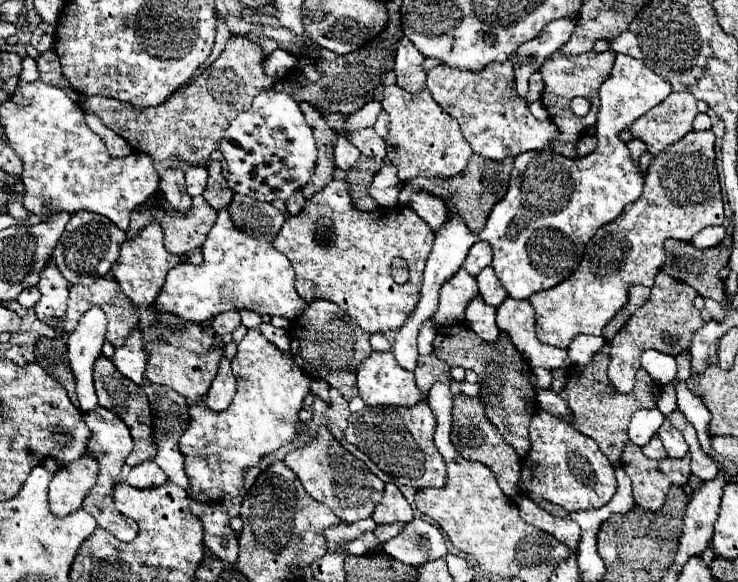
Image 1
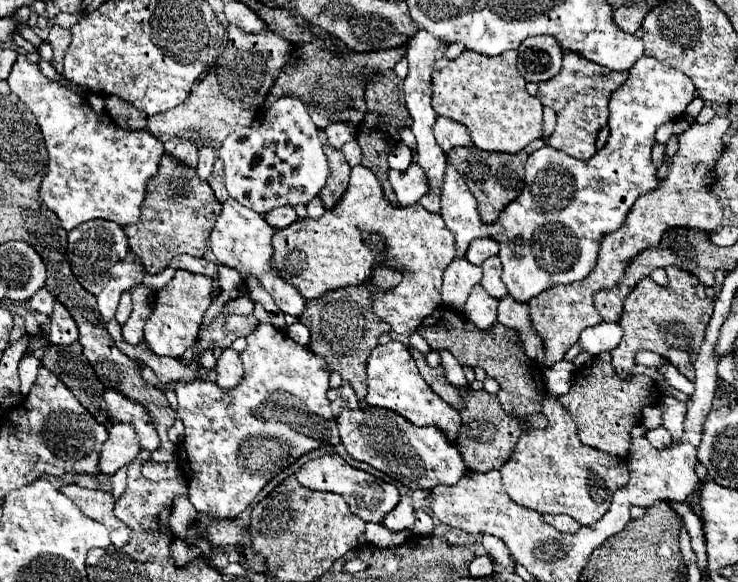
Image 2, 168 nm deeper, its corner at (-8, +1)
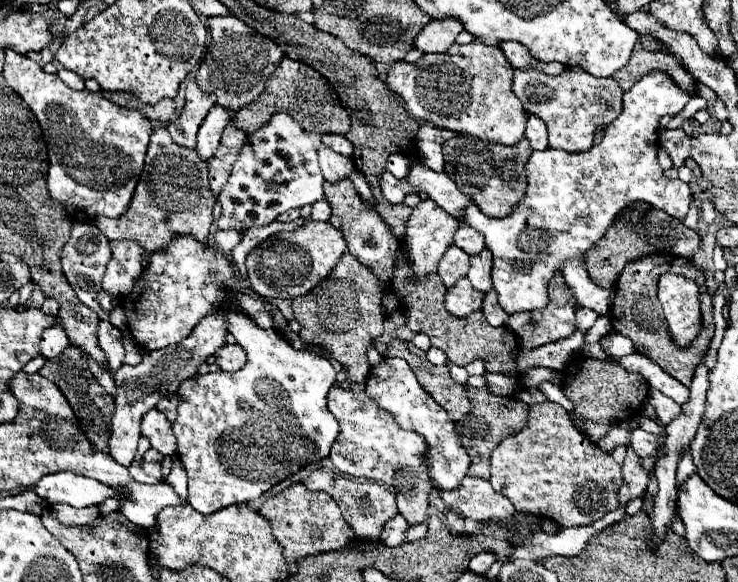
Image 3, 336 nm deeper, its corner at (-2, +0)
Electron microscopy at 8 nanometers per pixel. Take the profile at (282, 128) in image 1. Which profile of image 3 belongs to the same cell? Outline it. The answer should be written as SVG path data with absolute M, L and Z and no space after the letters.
M278 111L268 123L248 135L238 149L230 179L218 195L218 201L222 203L218 227L268 225L288 209L304 207L322 199L322 181L314 141L286 111Z

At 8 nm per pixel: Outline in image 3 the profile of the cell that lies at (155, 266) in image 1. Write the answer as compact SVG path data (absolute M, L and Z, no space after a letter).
M100 321L98 341L100 341L100 347L106 353L106 359L110 363L110 369L114 373L122 365L122 361L124 361L122 331L118 327L114 327L112 323L108 323L108 321Z

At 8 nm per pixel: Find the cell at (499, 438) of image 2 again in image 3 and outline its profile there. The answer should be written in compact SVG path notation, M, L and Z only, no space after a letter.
M468 387L466 395L472 403L472 409L460 423L456 423L456 433L460 435L462 445L466 447L470 461L472 461L468 475L488 479L490 477L490 453L502 439L506 439L506 437L518 433L522 427L526 427L530 407L524 401L518 401L514 397L496 397L496 395L488 393L486 389Z

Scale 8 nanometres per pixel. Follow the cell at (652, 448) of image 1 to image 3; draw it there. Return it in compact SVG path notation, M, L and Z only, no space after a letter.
M640 427L632 431L632 449L640 455L640 457L650 457L658 445L660 445L660 437L662 435L654 435L654 433L646 433Z

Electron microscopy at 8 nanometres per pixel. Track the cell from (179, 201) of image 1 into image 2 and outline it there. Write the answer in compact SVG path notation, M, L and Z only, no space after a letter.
M180 140L180 144L174 148L172 156L176 156L176 160L180 160L188 166L196 166L198 164L198 146L192 140Z

